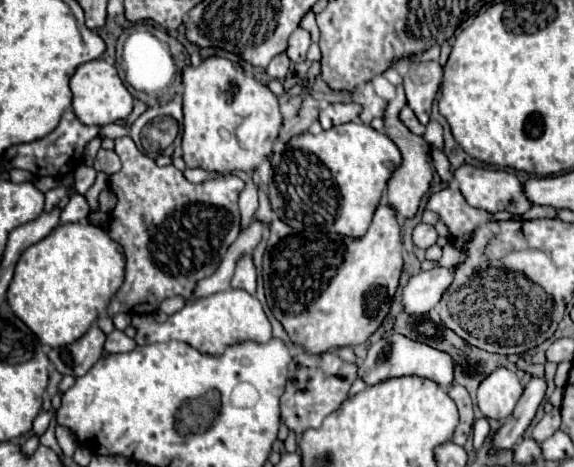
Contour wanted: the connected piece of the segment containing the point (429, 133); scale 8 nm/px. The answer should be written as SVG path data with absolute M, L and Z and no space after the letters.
M430 120L430 122L428 122L424 140L426 140L432 148L438 148L438 150L444 148L444 144L442 144L442 126L440 126L436 120Z

